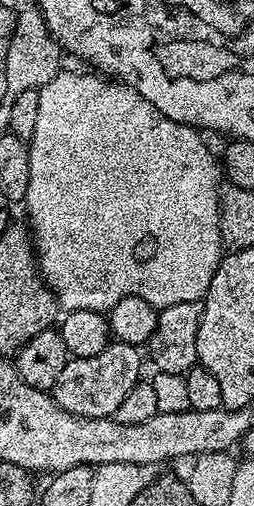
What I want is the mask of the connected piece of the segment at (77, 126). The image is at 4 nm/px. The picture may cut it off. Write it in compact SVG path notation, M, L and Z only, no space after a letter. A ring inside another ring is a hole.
M61 70L56 77L39 89L38 123L34 126L32 139L28 141L30 154L30 186L26 186L26 194L22 207L28 211L26 223L32 233L32 246L36 250L36 265L40 267L40 276L48 283L48 288L60 303L64 312L74 310L94 310L107 313L114 302L121 298L146 298L156 309L170 306L174 302L203 301L206 290L210 286L210 278L214 278L214 270L218 270L220 260L226 255L226 249L220 237L220 194L222 191L222 164L214 153L208 149L201 133L189 124L179 124L166 114L162 114L138 90L121 84L100 74L79 76L76 72Z

